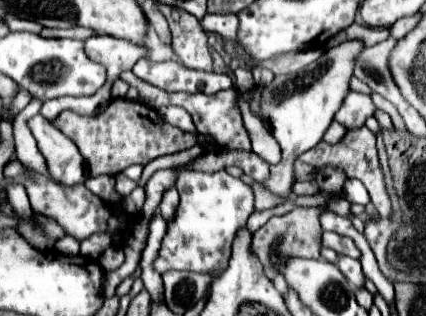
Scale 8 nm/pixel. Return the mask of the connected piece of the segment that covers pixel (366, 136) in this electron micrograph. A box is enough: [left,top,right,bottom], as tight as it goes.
[298,127,392,219]

